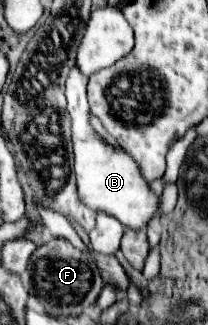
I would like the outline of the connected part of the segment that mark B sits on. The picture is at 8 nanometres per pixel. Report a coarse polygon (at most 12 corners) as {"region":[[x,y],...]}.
{"region":[[88,79],[66,81],[78,195],[144,229],[158,199],[134,159],[90,125]]}

